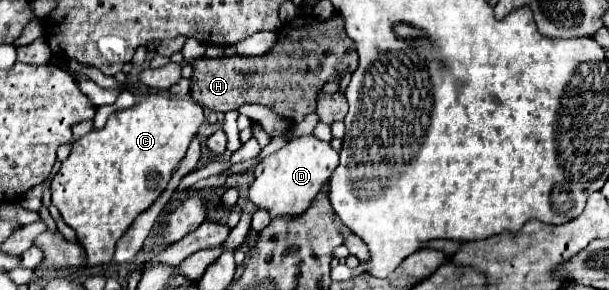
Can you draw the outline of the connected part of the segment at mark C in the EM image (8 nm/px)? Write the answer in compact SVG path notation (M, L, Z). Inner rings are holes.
M144 92L138 102L120 112L112 112L108 122L100 130L84 134L72 144L70 156L62 162L58 174L52 180L52 204L60 210L62 220L78 234L80 244L88 254L88 264L104 264L114 256L114 246L134 218L144 212L168 186L174 166L186 156L192 136L204 122L204 108L194 100L178 102L166 92Z

